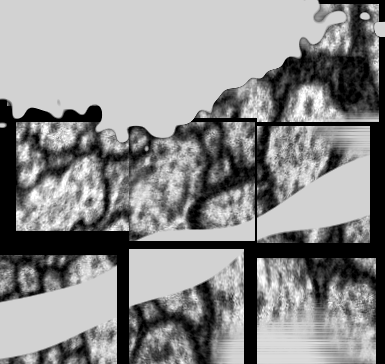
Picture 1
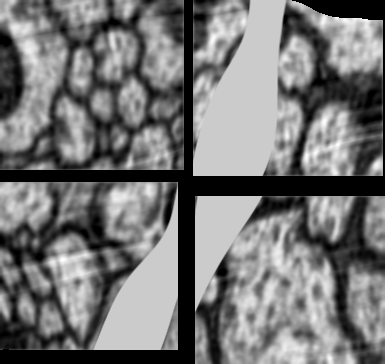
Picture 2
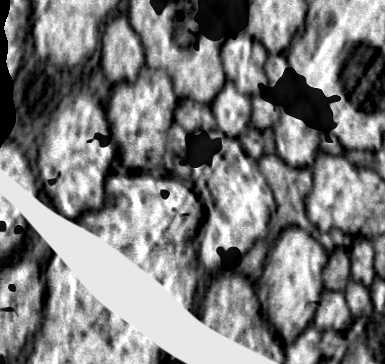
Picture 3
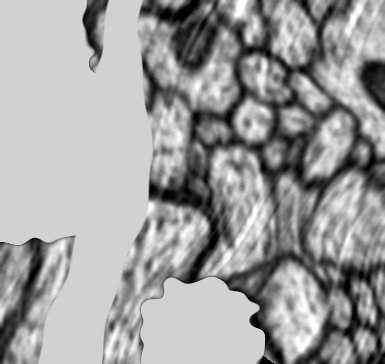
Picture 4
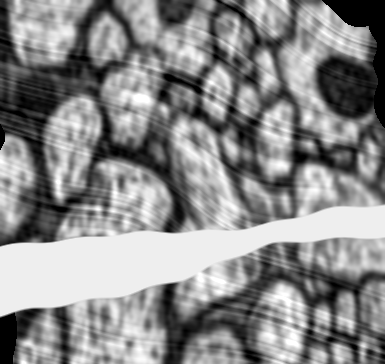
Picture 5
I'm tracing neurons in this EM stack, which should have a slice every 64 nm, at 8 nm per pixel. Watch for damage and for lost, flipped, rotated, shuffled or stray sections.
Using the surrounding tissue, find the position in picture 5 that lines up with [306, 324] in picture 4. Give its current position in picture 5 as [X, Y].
[289, 341]

